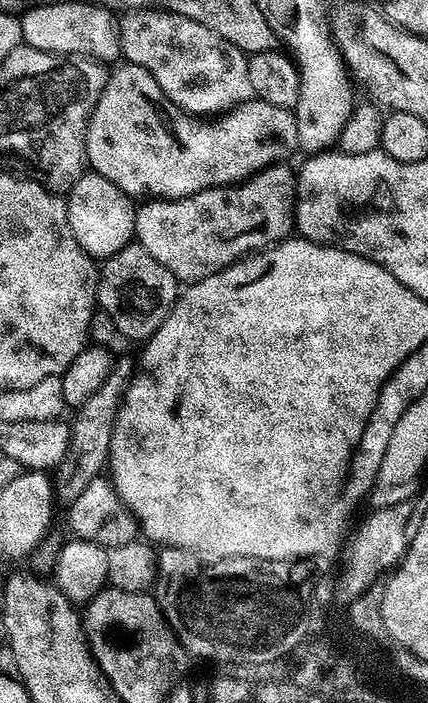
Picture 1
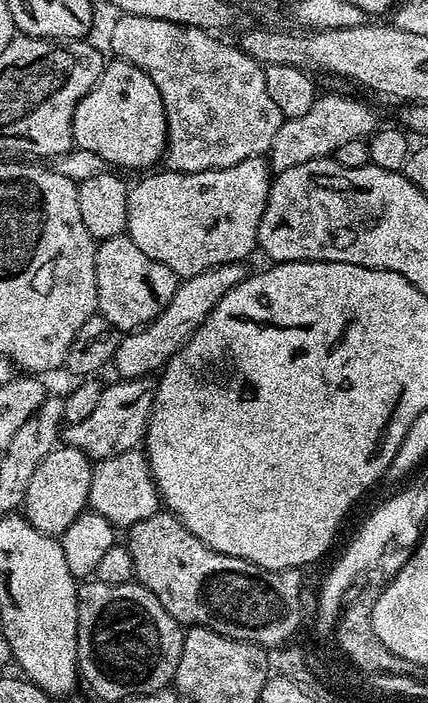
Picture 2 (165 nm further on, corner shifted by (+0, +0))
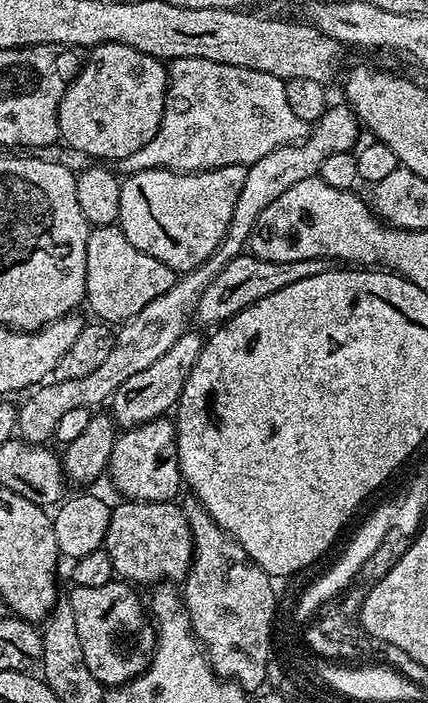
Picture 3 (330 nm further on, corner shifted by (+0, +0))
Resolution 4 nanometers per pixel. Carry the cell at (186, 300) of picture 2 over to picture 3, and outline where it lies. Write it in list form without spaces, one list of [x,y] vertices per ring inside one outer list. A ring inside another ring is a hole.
[[[241,254],[228,263],[225,268],[202,290],[202,298],[198,298],[195,319],[204,324],[219,326],[234,314],[246,310],[258,298],[266,298],[266,294],[274,294],[274,290],[282,290],[282,286],[290,286],[290,282],[302,282],[302,278],[314,278],[314,274],[326,271],[325,261],[303,260],[302,262],[270,262],[251,254]]]

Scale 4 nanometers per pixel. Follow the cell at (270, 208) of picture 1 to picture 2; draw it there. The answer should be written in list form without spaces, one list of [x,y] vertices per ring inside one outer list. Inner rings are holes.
[[[264,156],[246,158],[229,168],[205,172],[163,171],[141,175],[144,177],[128,190],[126,235],[138,250],[142,250],[142,254],[154,258],[154,262],[162,262],[162,266],[170,266],[178,278],[183,278],[202,274],[202,270],[210,270],[214,266],[239,264],[247,261],[252,251],[257,251],[258,222],[262,222],[262,210],[266,210],[268,191],[274,179],[269,161]]]

